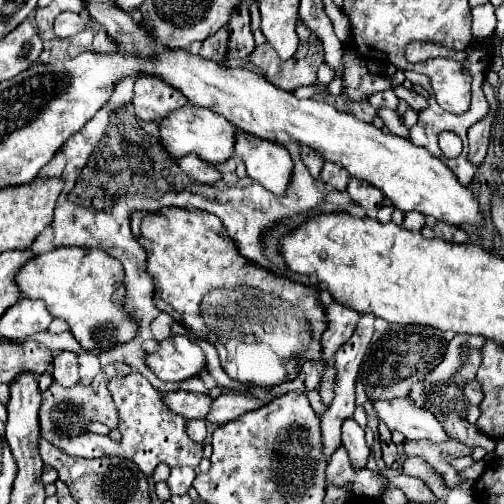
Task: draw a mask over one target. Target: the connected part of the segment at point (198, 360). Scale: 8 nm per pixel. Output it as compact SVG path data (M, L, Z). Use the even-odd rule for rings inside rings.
M171 336L159 342L159 350L145 356L147 366L169 382L181 382L199 376L207 368L205 352L187 336Z

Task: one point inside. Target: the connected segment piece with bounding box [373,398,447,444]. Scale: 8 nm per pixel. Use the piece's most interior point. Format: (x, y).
(402, 414)

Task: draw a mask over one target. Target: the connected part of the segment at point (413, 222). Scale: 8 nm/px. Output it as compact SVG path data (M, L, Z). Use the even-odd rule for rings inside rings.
M405 212L405 220L403 220L403 228L407 230L421 230L425 226L425 216L419 212Z

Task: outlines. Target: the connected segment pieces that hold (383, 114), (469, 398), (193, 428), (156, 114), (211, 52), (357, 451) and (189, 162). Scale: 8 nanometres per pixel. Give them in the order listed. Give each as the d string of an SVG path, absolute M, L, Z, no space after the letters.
M379 110L377 112L377 116L385 122L385 126L393 132L393 134L397 134L397 136L401 136L401 138L409 138L409 128L405 128L403 126L403 120L401 120L401 116L397 114L397 112L391 112L391 110Z
M471 380L463 386L463 398L465 398L465 404L471 406L471 404L479 404L483 400L483 392L479 388L479 382L477 380Z
M187 420L185 428L187 428L187 436L191 440L195 440L195 442L203 442L205 440L207 430L205 430L205 422L203 420Z
M139 76L135 80L133 110L139 120L159 122L169 112L173 112L185 104L187 104L187 98L179 90L171 88L169 84L163 84L159 78Z
M221 28L219 32L215 32L207 40L203 40L199 56L223 62L227 56L227 40L229 40L229 32L227 32L227 28Z
M349 420L347 424L343 424L343 446L345 446L345 450L349 454L349 462L355 470L361 470L367 466L369 446L365 442L363 428L355 420Z
M189 154L189 156L183 156L177 160L179 168L195 182L201 182L201 184L213 184L217 180L221 180L221 174L215 170L215 166L199 160L195 154Z

